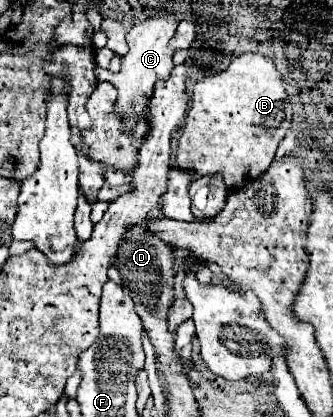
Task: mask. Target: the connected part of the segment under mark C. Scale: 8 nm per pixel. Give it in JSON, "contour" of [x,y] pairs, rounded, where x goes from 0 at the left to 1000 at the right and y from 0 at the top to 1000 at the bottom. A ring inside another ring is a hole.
{"contour":[[[520,38],[447,43],[381,77],[387,125],[369,134],[363,168],[351,177],[333,177],[324,165],[306,165],[297,158],[285,161],[285,182],[294,194],[327,194],[357,216],[357,230],[345,245],[345,273],[357,278],[375,321],[387,321],[387,312],[405,312],[411,293],[435,273],[465,197],[495,192],[520,168],[520,120],[508,115],[508,96],[526,82],[526,67],[532,67],[532,48]]]}

